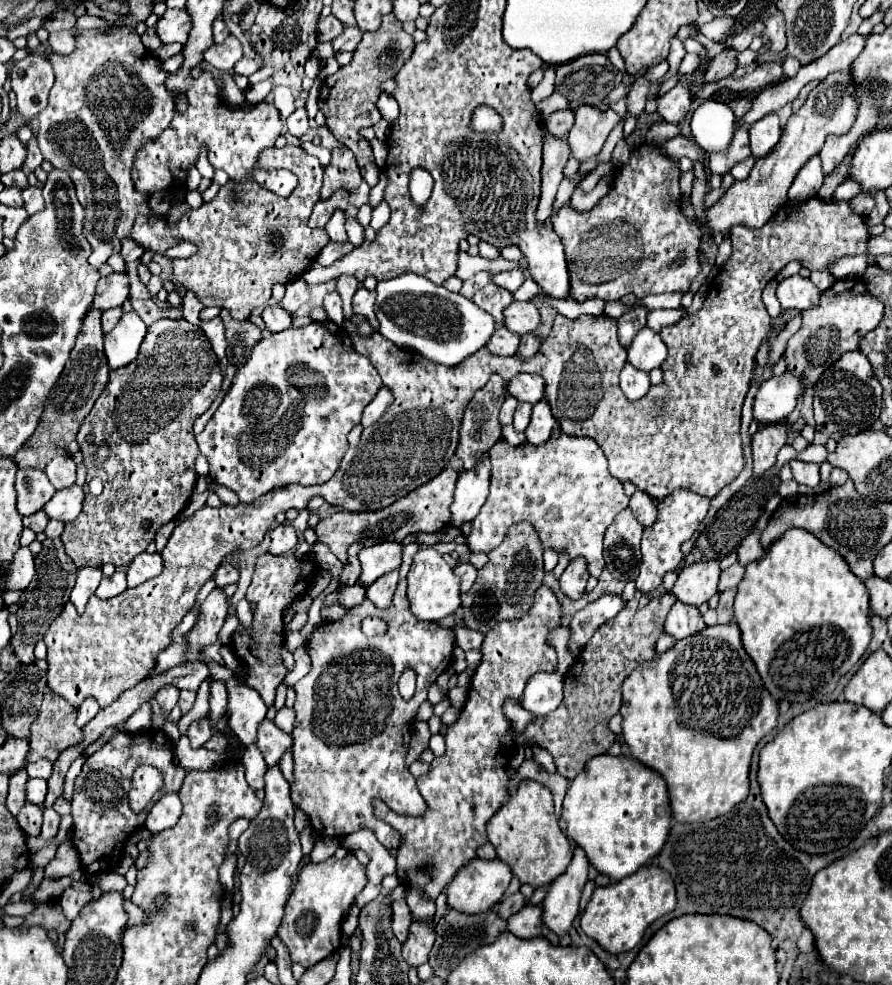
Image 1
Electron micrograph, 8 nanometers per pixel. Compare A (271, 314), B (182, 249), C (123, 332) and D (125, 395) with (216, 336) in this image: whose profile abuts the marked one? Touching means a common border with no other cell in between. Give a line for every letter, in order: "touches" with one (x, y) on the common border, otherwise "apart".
A: apart
B: apart
C: apart
D: touches (209, 343)

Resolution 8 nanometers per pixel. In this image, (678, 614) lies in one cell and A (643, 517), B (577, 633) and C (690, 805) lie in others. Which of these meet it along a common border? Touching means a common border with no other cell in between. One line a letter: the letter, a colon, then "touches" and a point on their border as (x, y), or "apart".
A: apart
B: apart
C: touches (691, 634)

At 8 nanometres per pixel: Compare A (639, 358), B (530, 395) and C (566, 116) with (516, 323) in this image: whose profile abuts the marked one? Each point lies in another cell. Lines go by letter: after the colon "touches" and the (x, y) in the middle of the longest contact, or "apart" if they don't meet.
A: apart
B: apart
C: apart

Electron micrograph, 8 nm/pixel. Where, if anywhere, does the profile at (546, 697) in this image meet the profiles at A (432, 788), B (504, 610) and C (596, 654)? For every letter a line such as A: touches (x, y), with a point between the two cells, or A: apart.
A: touches (528, 679)
B: apart
C: touches (560, 705)

